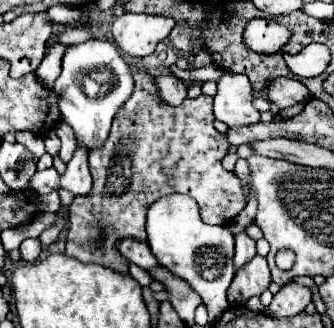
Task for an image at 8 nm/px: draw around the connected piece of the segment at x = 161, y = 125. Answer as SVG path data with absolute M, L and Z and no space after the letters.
M136 70L132 72L134 78L134 92L132 96L120 106L114 116L112 130L108 140L88 152L88 166L94 180L92 196L76 196L74 202L68 206L68 240L66 240L66 254L78 258L82 262L96 262L116 272L128 272L128 262L122 254L118 254L120 240L136 238L146 242L146 210L152 202L166 194L184 192L190 194L198 206L202 220L208 224L230 224L234 218L244 210L246 196L244 186L236 178L234 172L228 172L222 166L222 158L228 154L230 142L224 134L214 128L214 114L212 114L212 96L198 96L186 98L180 106L168 106L158 90L156 82L148 72Z

